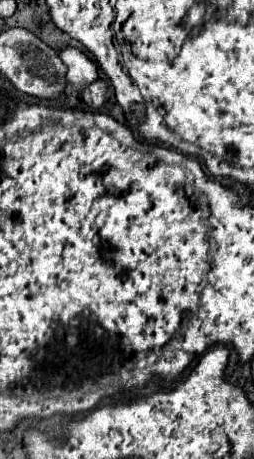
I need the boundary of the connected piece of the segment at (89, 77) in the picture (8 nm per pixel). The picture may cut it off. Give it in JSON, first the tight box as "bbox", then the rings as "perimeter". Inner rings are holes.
{"bbox":[59,47,97,87],"perimeter":[[[65,47],[59,57],[67,65],[67,81],[79,87],[87,87],[97,81],[97,65],[75,47]]]}

